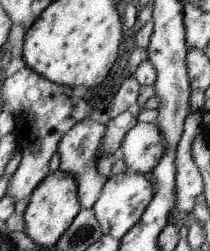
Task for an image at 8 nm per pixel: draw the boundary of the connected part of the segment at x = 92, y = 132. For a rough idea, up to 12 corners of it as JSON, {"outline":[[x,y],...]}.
{"outline":[[85,118],[58,143],[59,170],[92,208],[108,180],[97,151],[106,125]]}

